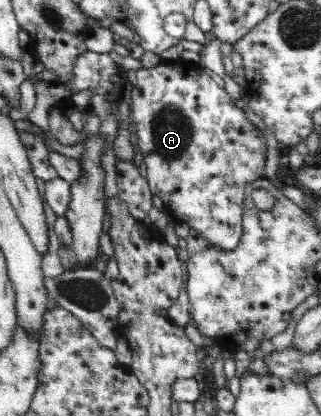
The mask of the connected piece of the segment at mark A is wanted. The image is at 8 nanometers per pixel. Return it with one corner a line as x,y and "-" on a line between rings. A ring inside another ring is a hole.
179,57
170,62
162,61
156,67
138,69
136,73
137,84
133,86
133,90
131,91
132,111
137,127
137,134
140,137
140,149
147,165
147,180
151,192
161,197
166,211
174,214
178,222
188,223
190,228
194,228
202,238
205,238
205,241
213,250
223,253
234,251
238,247
243,232
242,205
244,205
244,187
248,183
252,183
252,181
263,177
266,165
266,153
268,153
265,137
260,134
260,130
252,122
247,120
246,116
244,116
244,110
236,106
234,98
226,92
225,88
216,84
214,78
206,73
204,67
199,62
186,61

